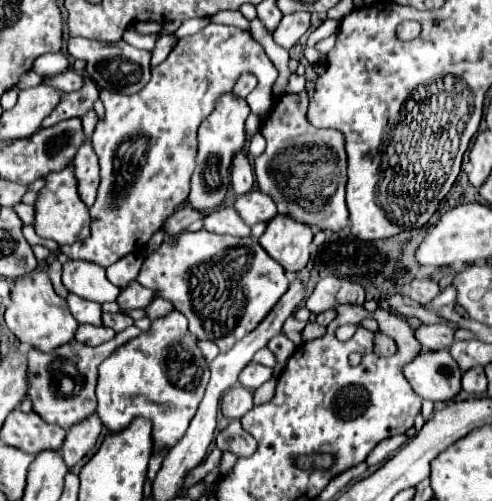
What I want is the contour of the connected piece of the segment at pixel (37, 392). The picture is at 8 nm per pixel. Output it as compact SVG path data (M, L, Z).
M130 326L124 332L116 334L114 340L104 342L100 346L82 346L76 340L70 344L64 344L48 354L42 354L38 350L28 350L28 366L30 366L30 390L28 396L32 400L32 408L38 416L48 420L50 424L58 424L64 430L70 430L74 424L86 420L96 412L96 378L98 378L98 366L104 362L112 352L126 344L126 340L132 340L136 336L144 334L138 326Z

